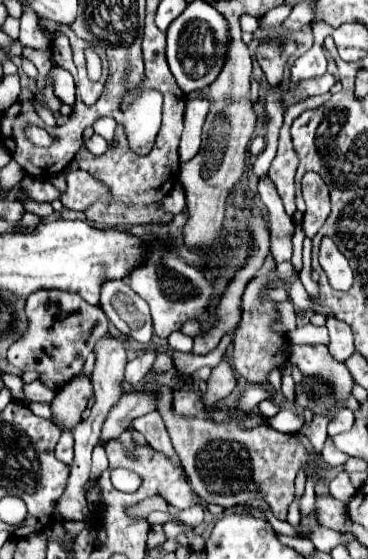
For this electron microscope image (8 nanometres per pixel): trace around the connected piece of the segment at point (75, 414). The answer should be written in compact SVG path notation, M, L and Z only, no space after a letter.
M74 377L66 387L58 391L56 399L50 403L54 423L60 429L72 429L74 425L78 425L92 393L92 383L86 377Z

